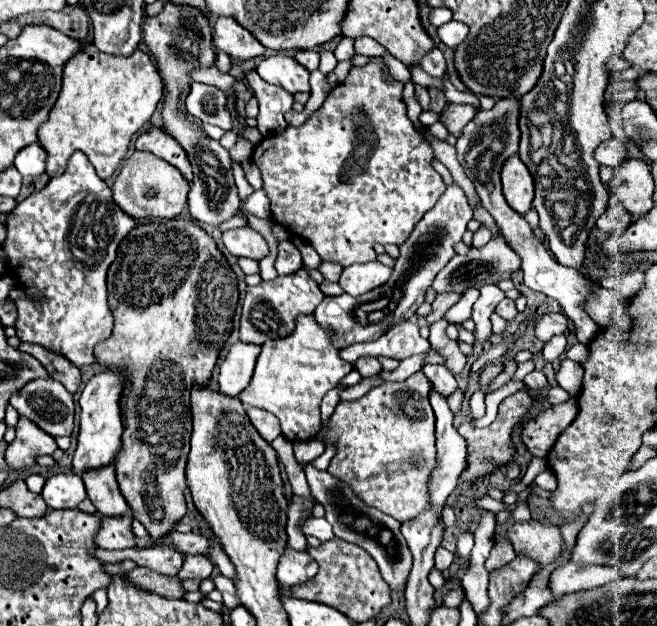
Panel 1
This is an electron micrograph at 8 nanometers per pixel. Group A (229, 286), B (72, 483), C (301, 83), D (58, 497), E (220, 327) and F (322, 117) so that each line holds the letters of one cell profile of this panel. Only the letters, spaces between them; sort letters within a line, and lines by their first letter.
A E
B D
C
F

